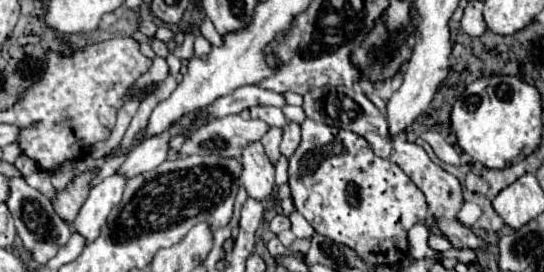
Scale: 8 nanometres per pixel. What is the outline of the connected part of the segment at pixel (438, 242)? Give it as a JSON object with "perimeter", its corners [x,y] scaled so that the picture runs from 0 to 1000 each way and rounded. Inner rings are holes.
{"perimeter":[[[790,853],[790,904],[798,912],[798,919],[809,919],[809,926],[820,926],[820,919],[827,919],[831,904],[827,904],[827,890],[820,890],[820,868],[813,868],[813,860],[805,860],[805,853]]]}

